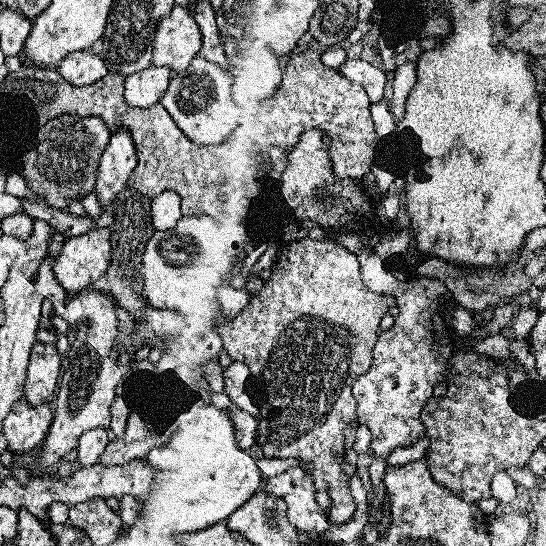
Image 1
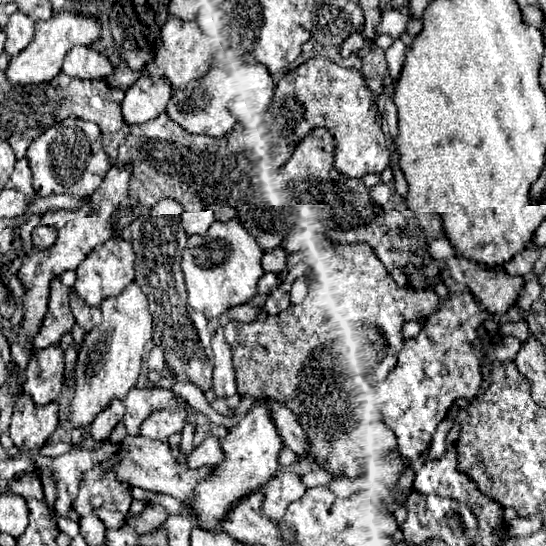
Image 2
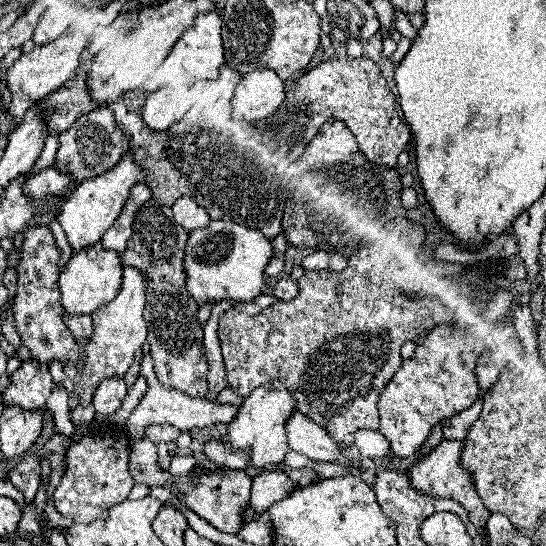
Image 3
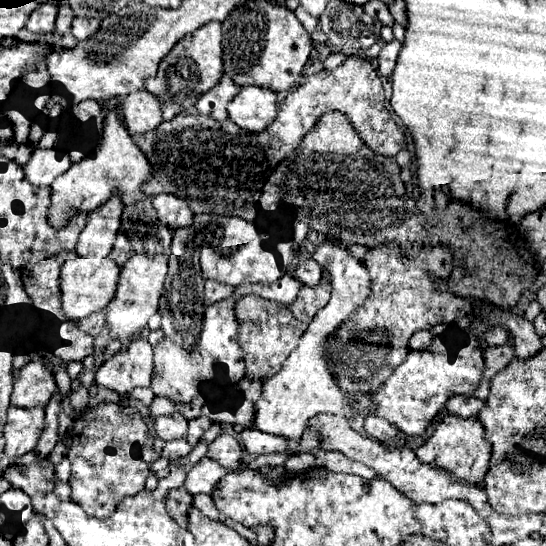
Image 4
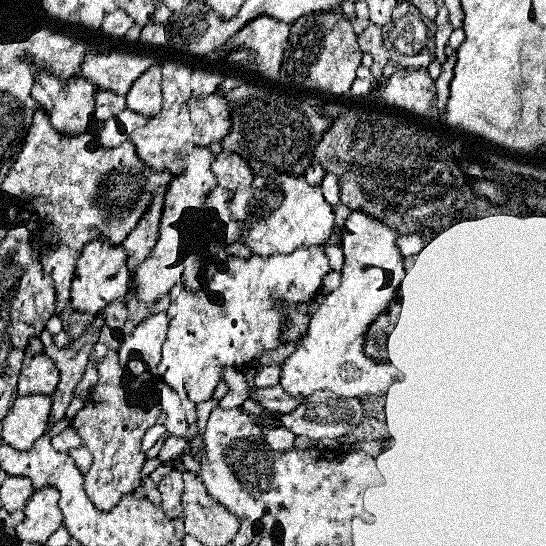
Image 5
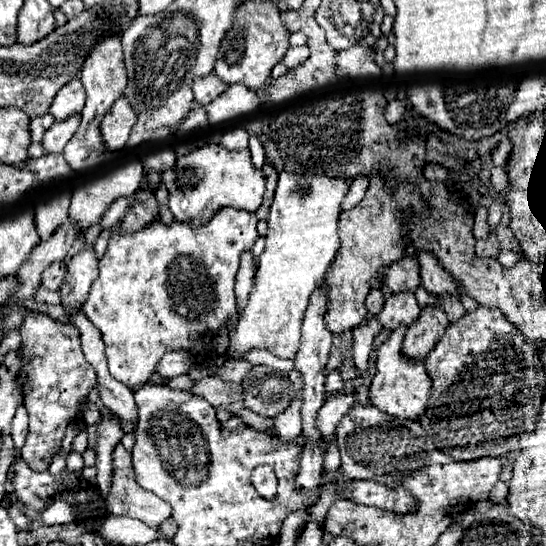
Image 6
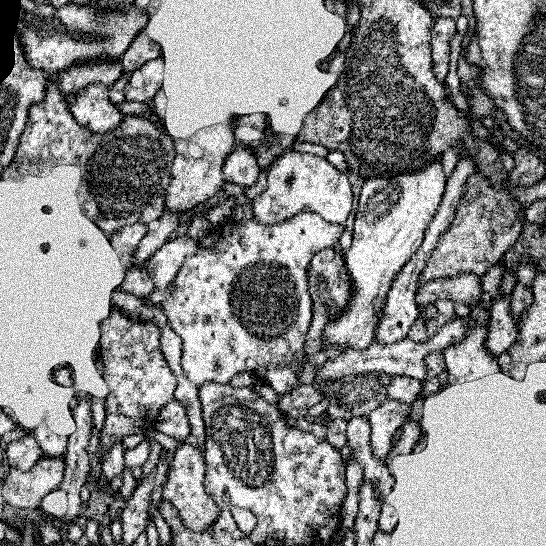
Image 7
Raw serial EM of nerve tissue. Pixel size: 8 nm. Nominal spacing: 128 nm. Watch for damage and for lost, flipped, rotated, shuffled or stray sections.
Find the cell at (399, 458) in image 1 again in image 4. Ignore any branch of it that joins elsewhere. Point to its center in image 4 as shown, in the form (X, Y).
(464, 407)

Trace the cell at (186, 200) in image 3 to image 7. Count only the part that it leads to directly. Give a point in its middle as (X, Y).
(242, 169)

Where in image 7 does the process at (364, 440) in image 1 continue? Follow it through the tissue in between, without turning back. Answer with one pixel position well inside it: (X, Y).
(402, 387)

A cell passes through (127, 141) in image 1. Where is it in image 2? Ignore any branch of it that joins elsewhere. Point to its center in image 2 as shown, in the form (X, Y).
(115, 189)

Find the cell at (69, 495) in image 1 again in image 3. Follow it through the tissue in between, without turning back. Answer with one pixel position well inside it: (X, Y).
(211, 500)

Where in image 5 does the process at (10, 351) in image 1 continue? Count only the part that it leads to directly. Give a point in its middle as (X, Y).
(170, 140)

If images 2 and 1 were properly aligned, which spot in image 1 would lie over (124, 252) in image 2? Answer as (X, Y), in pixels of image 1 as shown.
(97, 248)

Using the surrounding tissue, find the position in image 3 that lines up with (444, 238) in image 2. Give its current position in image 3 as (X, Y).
(423, 243)

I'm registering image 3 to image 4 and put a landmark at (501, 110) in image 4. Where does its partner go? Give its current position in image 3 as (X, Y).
(508, 102)

